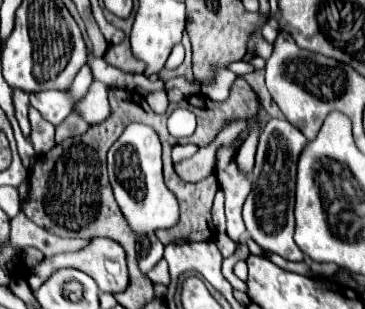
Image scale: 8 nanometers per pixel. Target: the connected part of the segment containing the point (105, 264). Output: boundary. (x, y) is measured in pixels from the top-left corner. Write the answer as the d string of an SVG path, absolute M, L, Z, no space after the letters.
M92 239L84 249L80 251L72 251L72 253L60 253L60 255L52 255L52 257L46 257L44 261L40 261L36 267L30 269L30 275L28 275L28 285L32 289L38 289L54 271L58 271L60 267L74 267L74 269L80 269L84 273L88 273L100 287L100 291L108 291L108 293L118 293L118 291L124 291L128 287L128 269L126 269L126 253L124 249L112 241L112 239Z

